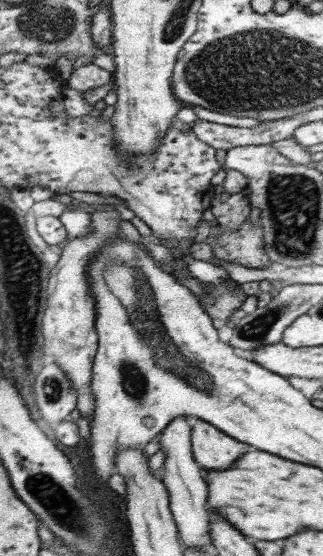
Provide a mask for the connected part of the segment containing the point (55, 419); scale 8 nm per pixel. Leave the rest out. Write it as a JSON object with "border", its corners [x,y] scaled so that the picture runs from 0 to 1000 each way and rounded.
{"border":[[[173,649],[127,664],[105,698],[127,748],[158,768],[201,761],[229,734],[241,736],[241,703]]]}

